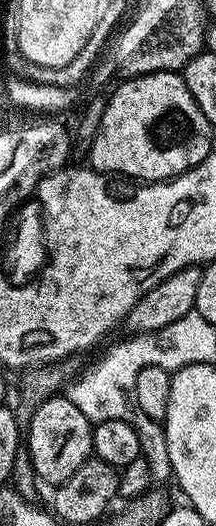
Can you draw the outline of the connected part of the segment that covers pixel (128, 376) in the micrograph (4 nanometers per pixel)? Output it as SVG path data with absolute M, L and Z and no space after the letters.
M154 333L132 335L127 339L129 341L120 341L117 345L110 346L105 351L104 358L101 361L94 362L80 378L77 376L67 386L66 396L70 399L70 403L74 403L74 407L78 407L78 411L82 411L82 415L86 415L88 421L95 423L106 419L122 419L126 423L130 423L134 427L134 431L138 431L140 451L150 467L153 482L160 483L160 481L169 480L172 477L170 451L166 451L164 427L163 424L142 415L132 392L134 391L134 383L138 379L138 371L142 371L151 365L159 365L161 362L166 363L169 370L175 371L180 368L185 360L184 349L180 346L180 341L176 337L166 338L159 349L156 346L158 337Z

